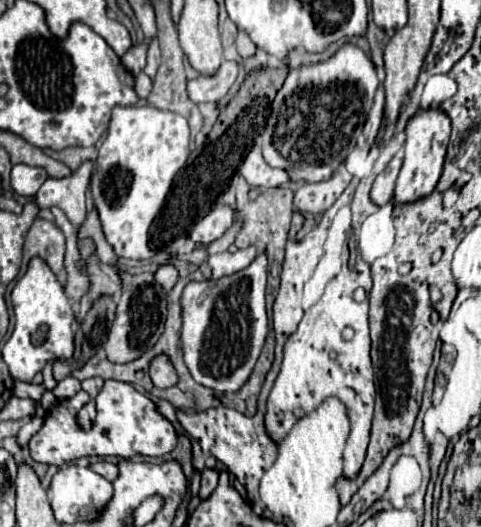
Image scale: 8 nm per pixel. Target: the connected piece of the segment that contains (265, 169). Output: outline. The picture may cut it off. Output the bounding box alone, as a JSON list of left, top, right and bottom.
[239,145,291,187]

